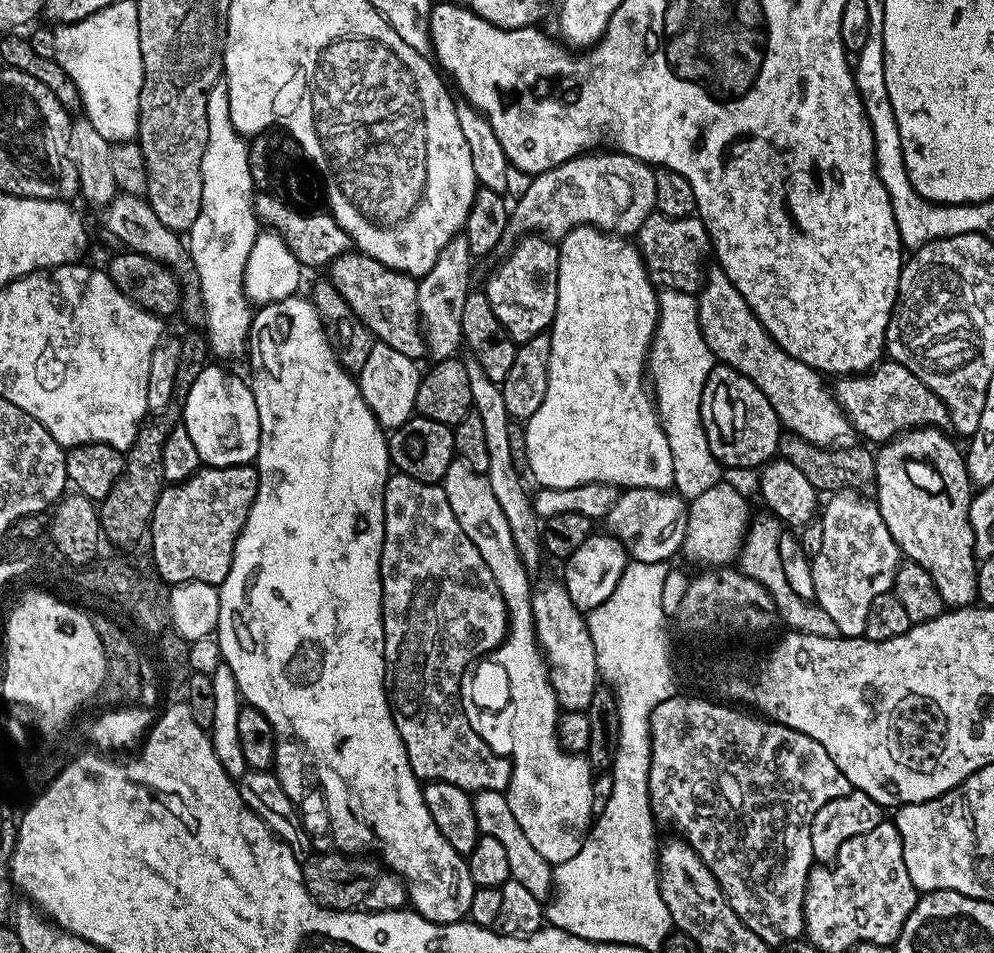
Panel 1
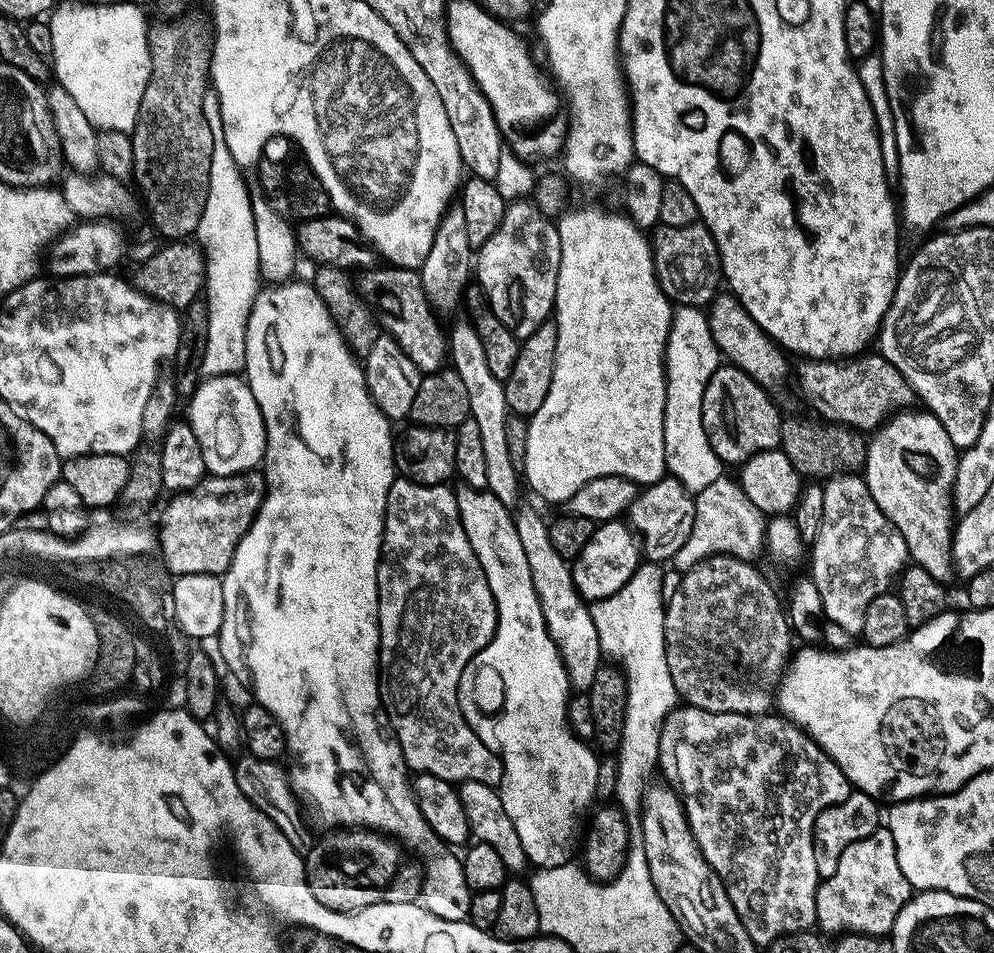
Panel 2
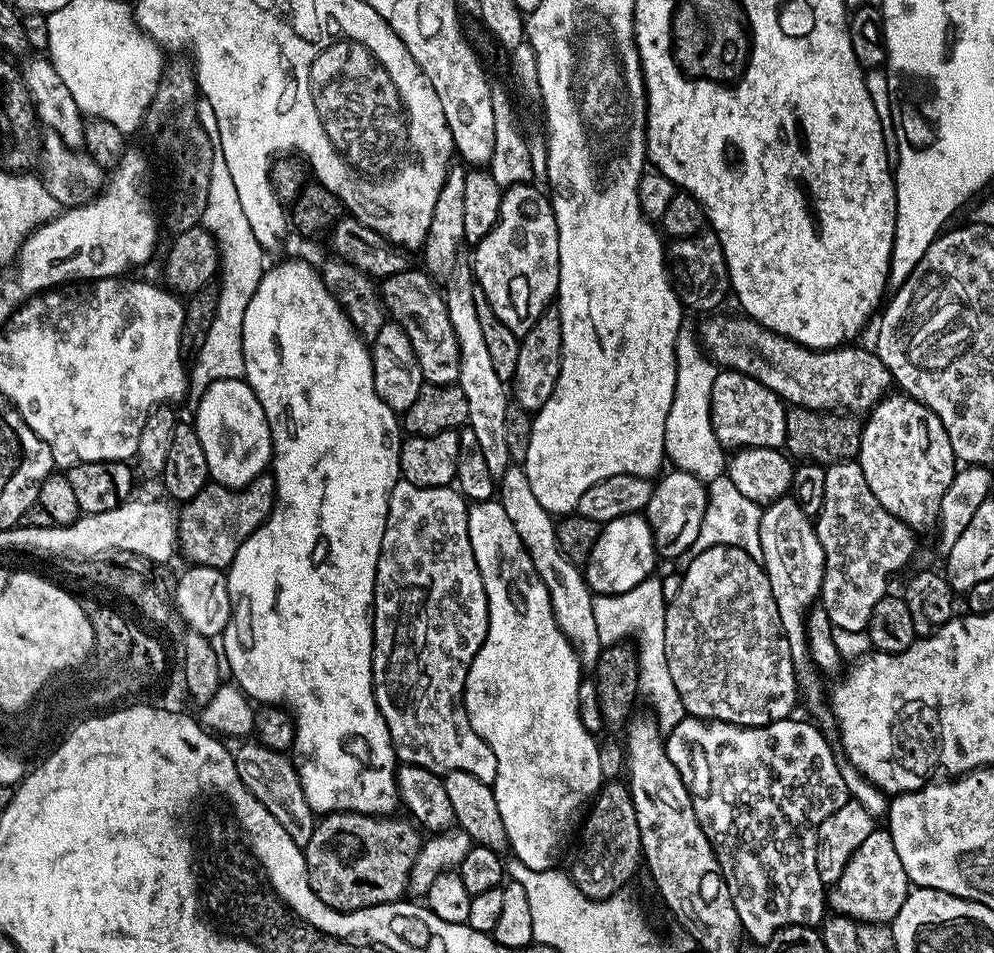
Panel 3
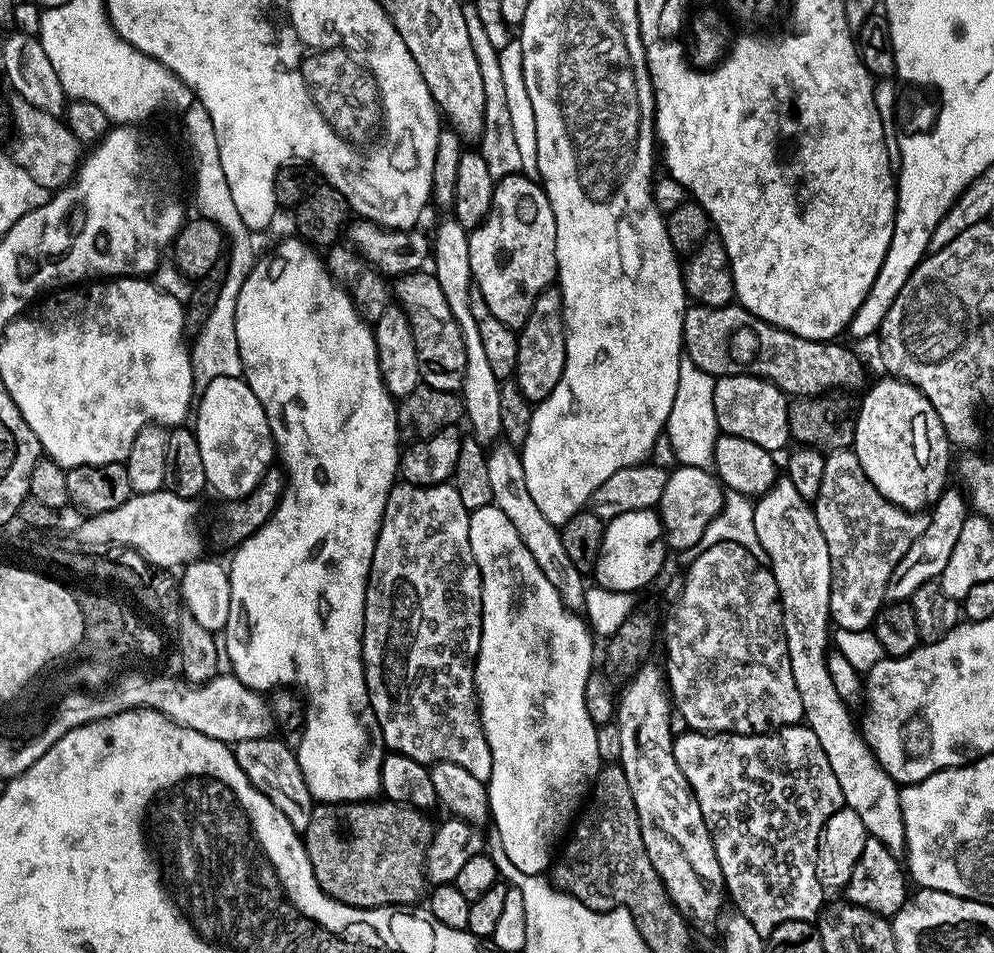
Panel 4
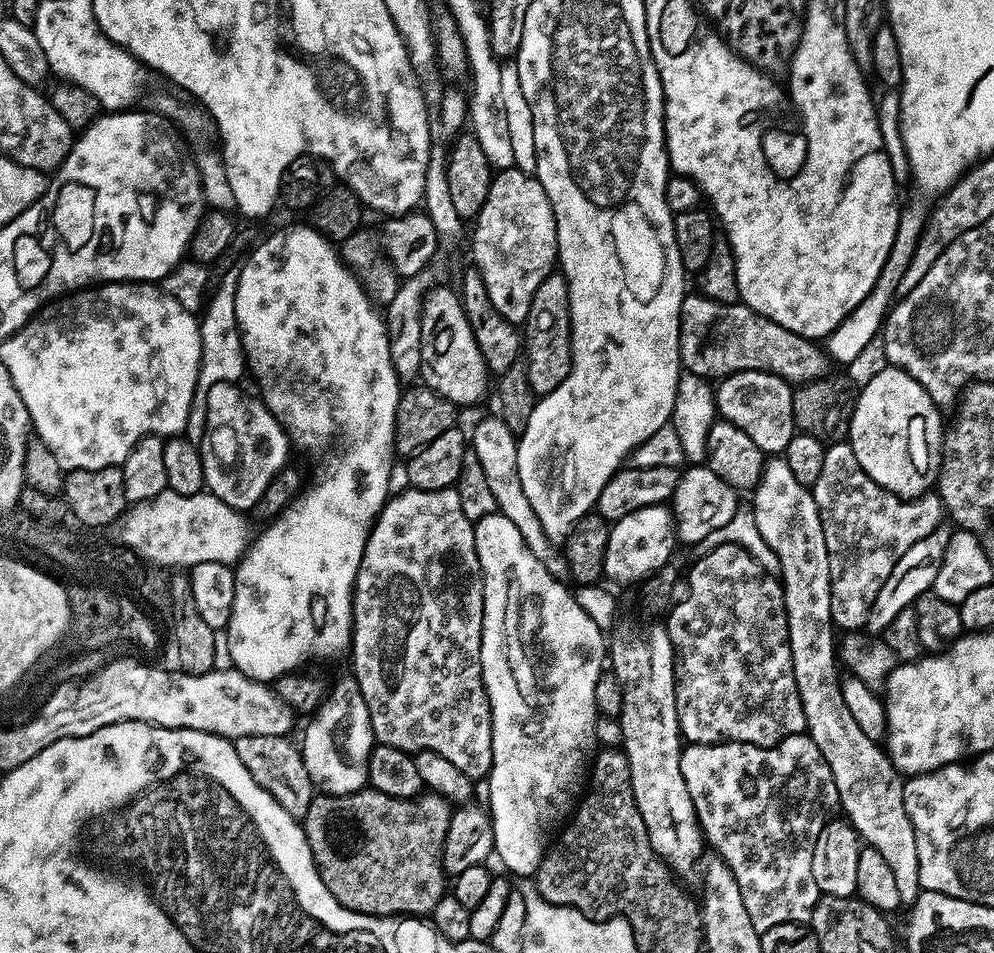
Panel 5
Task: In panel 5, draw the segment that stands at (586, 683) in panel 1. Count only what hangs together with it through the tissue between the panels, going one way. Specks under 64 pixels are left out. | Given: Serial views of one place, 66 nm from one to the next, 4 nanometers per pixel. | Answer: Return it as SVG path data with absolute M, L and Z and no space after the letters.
M492 414L485 420L480 420L470 432L470 448L476 452L478 461L482 462L482 467L486 470L486 477L490 484L490 489L497 499L498 511L522 534L526 546L540 559L540 563L546 566L548 573L557 578L568 576L568 559L564 557L563 551L553 541L548 539L548 535L542 530L542 522L538 522L538 514L534 514L534 506L530 506L530 498L526 498L526 490L522 490L522 478L518 478L518 436L510 430L510 426L505 420L501 420L499 415Z

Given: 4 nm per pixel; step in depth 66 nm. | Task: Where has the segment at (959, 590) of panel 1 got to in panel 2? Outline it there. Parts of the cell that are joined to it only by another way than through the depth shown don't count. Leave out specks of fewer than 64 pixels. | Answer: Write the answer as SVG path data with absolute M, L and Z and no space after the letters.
M905 410L890 417L886 424L880 425L868 440L868 456L864 460L862 475L868 483L874 502L882 510L892 527L902 534L909 557L919 567L925 568L934 578L948 582L954 576L952 540L954 537L954 509L952 488L955 486L955 474L958 450L950 442L950 434L942 426L937 416L927 410Z

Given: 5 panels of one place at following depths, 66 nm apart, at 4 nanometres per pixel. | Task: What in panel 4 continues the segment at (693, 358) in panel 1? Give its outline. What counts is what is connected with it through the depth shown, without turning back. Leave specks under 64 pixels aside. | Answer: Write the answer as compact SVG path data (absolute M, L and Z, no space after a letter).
M681 359L678 370L678 390L674 394L674 406L670 406L670 418L666 425L666 439L676 455L676 464L711 469L714 465L714 446L720 427L714 414L714 386L717 377L702 370L693 360Z

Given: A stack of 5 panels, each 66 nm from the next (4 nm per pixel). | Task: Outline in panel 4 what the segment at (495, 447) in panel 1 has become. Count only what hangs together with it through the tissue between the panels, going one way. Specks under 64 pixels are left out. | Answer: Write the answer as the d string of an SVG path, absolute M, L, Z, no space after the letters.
M447 218L434 232L434 274L438 278L438 286L442 286L442 294L446 294L446 302L450 305L450 312L462 330L462 340L466 342L466 374L462 399L464 402L464 415L467 423L472 423L471 435L476 437L484 446L499 441L502 436L502 398L500 397L501 381L497 380L494 370L490 370L490 362L486 358L482 338L478 335L478 322L474 322L474 313L470 310L470 290L474 286L472 271L470 270L470 250L468 249L469 229L463 228L455 218Z

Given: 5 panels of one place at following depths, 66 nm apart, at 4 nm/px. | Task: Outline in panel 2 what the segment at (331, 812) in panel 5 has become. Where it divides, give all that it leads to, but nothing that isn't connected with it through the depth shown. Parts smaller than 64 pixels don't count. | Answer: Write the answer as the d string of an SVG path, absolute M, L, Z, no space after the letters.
M336 830L333 836L315 841L304 856L304 873L310 894L335 912L363 913L372 904L381 903L390 878L400 869L402 848L395 839L371 830Z

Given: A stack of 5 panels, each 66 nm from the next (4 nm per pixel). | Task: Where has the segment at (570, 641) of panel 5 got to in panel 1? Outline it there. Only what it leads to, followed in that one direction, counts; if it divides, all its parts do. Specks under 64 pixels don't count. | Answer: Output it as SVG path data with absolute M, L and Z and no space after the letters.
M457 458L450 462L450 470L446 470L442 487L446 502L450 502L450 510L454 510L454 518L458 518L458 526L462 526L466 538L478 546L482 562L490 566L490 574L494 574L494 582L498 582L498 590L502 590L508 611L508 635L503 642L491 653L490 658L477 663L474 671L462 674L460 707L469 718L482 715L484 708L498 707L500 700L496 697L495 690L488 688L488 683L498 683L499 668L504 671L504 684L508 687L508 708L512 711L512 717L508 720L508 736L512 739L512 777L506 795L514 814L514 822L522 826L522 834L526 834L530 846L534 846L534 850L538 850L538 854L542 854L548 864L555 866L570 862L570 858L582 850L584 838L594 820L594 769L589 764L587 755L568 752L560 745L556 720L561 709L557 705L552 683L548 681L548 665L544 662L544 653L536 642L532 613L534 584L528 581L530 573L514 546L510 522L506 522L506 514L502 514L502 506L498 506L498 498L494 498L494 490L490 490L487 475Z

